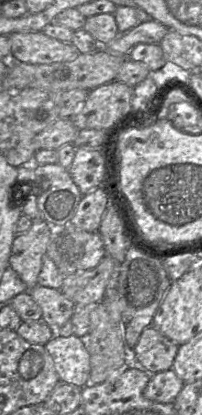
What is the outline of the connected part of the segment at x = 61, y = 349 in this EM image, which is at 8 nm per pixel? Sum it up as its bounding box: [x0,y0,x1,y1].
[45,335,90,388]

